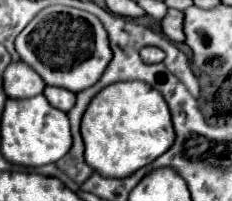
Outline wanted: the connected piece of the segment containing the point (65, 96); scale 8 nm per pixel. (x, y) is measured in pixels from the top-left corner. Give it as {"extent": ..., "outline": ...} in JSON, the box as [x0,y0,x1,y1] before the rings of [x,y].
{"extent":[44,87,76,113],"outline":[[[46,87],[44,95],[52,103],[52,107],[56,107],[56,109],[60,109],[64,113],[68,113],[76,103],[76,95],[72,91],[62,89],[62,87]]]}

